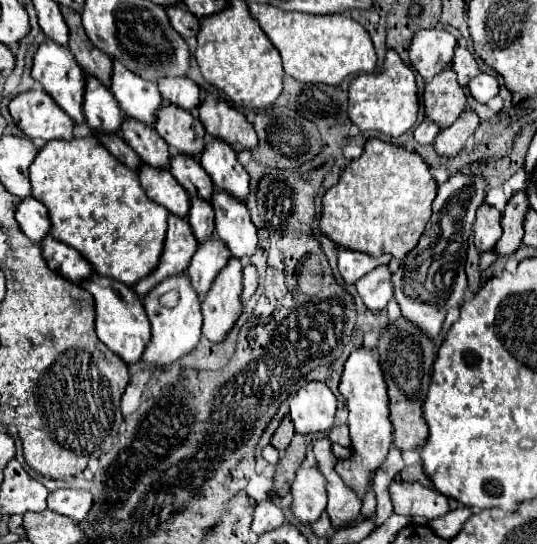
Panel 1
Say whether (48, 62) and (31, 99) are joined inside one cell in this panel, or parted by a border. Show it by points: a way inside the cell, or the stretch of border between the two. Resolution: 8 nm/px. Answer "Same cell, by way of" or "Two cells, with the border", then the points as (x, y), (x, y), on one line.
Two cells, with the border (36, 84), (41, 85), (75, 123)

